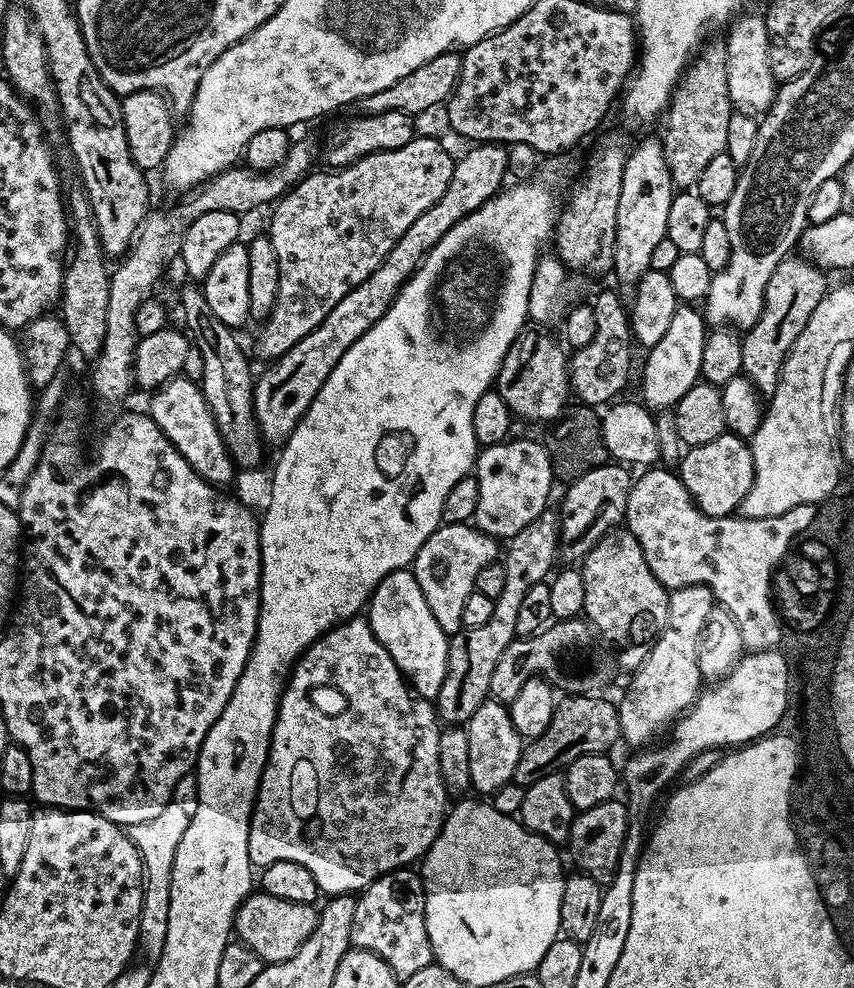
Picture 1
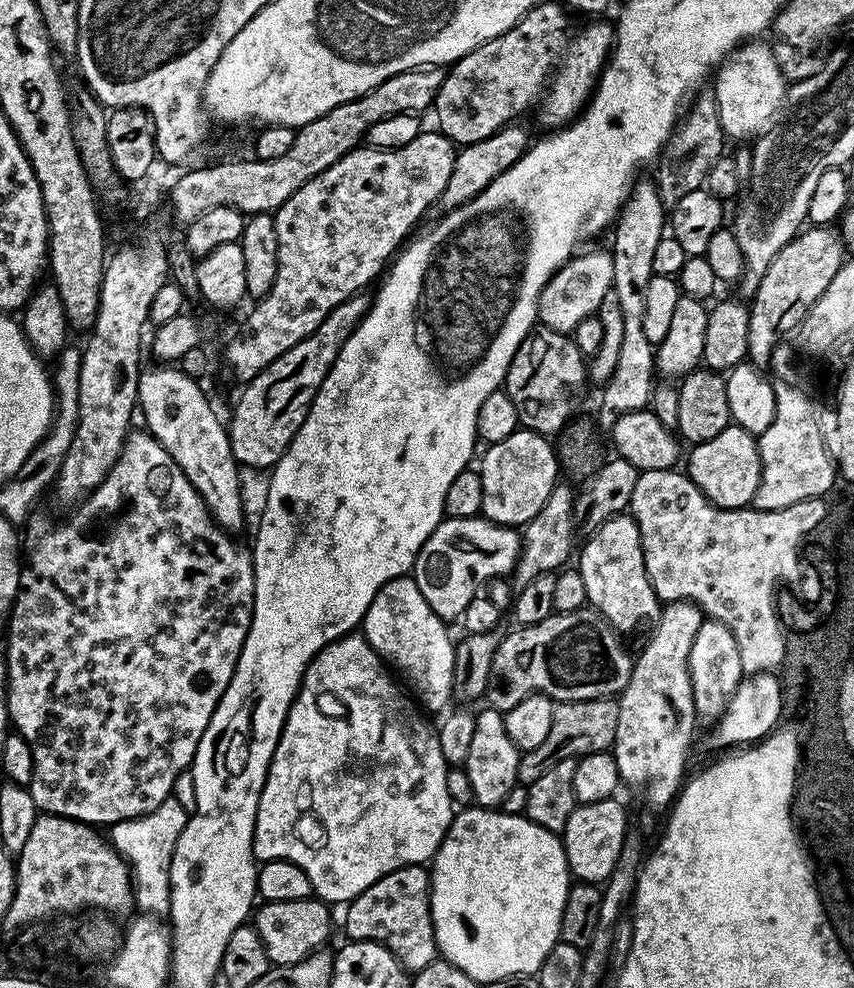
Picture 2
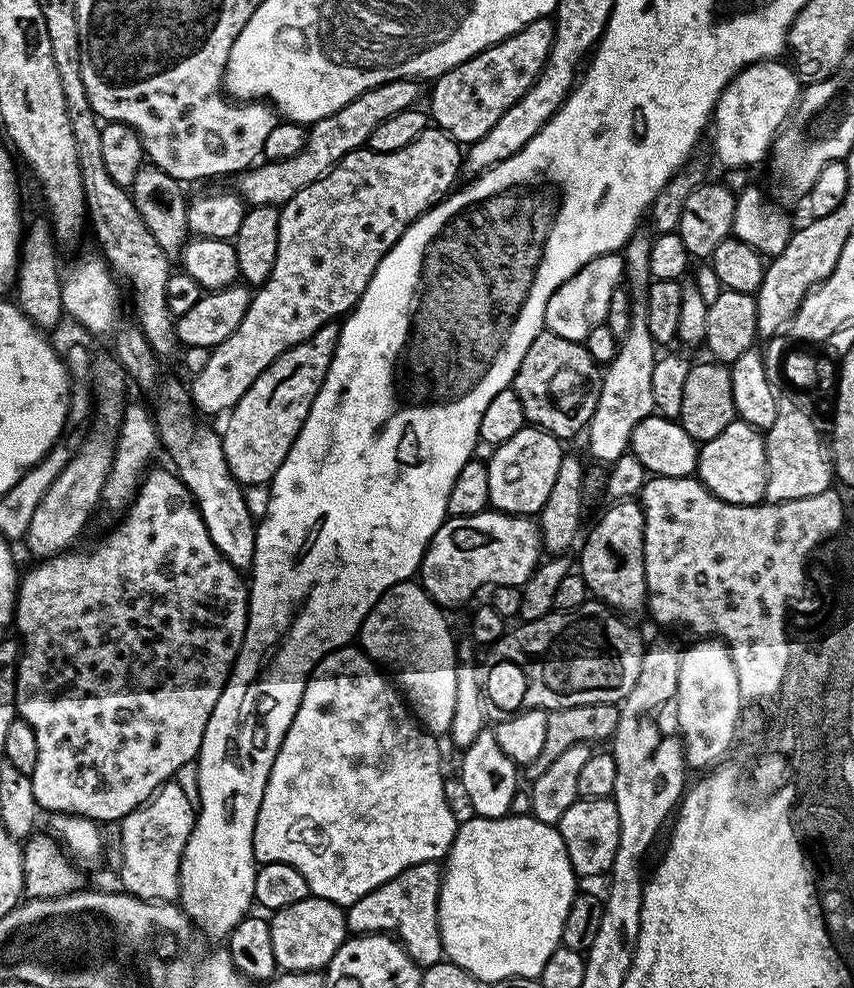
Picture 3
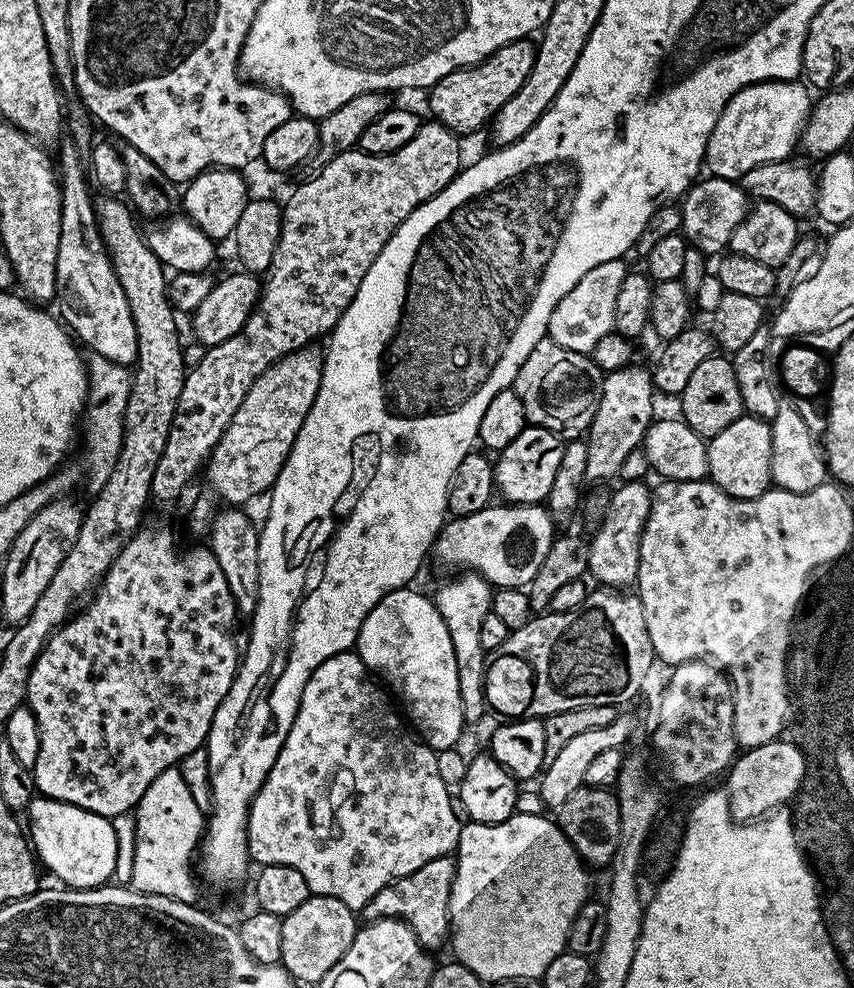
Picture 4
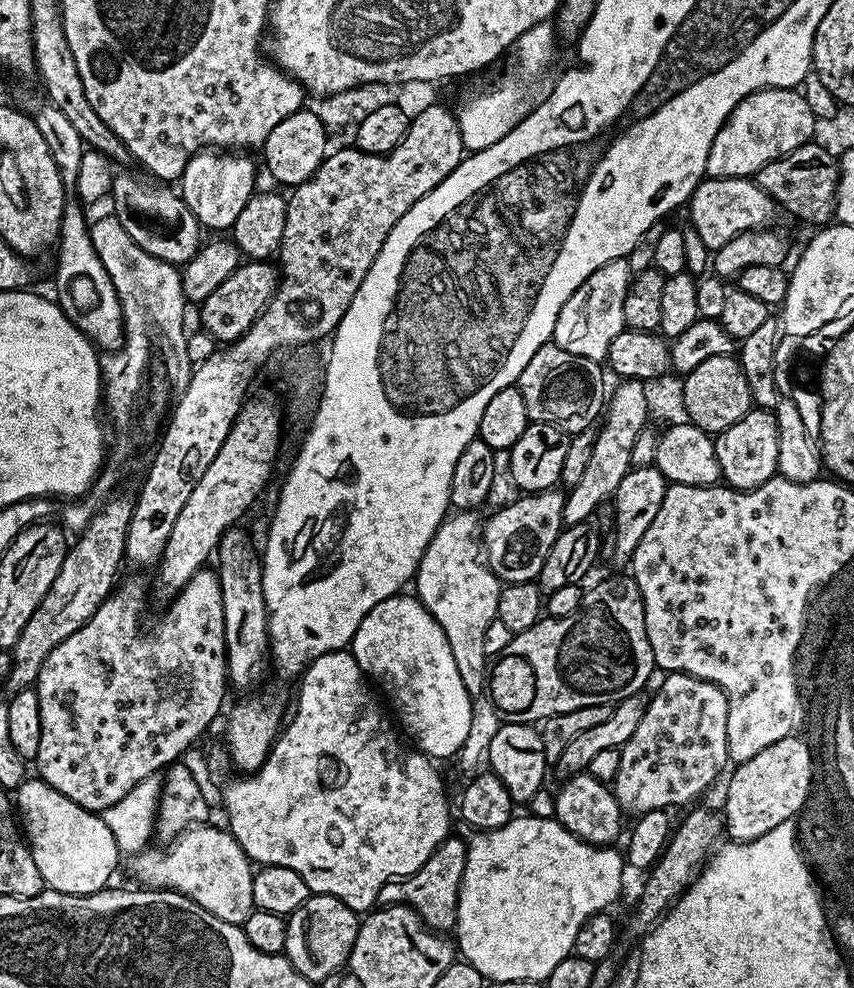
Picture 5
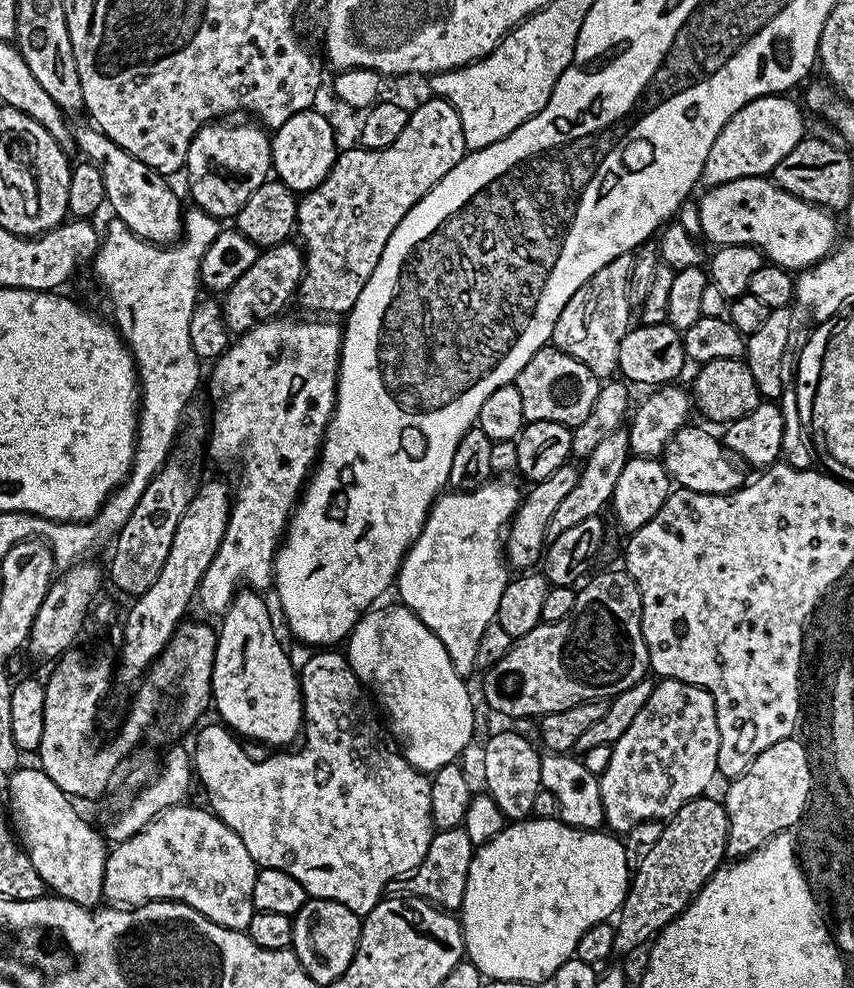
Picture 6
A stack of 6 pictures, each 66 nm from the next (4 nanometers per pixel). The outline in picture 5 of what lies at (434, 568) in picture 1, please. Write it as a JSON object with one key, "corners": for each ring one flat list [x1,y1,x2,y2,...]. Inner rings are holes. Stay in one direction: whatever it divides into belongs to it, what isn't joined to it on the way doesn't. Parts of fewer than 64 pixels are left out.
{"corners":[[560,490,546,492,530,492,519,497,513,504,500,508,489,520,482,524,482,547,486,553,486,563,501,581,509,584,526,583,535,581,542,570,542,562,546,562,546,554,550,554,550,546,561,534,564,523,564,498,565,493]]}

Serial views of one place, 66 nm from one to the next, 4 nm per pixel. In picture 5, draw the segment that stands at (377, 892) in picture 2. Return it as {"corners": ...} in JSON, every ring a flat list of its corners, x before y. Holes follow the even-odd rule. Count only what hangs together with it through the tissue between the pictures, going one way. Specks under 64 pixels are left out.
{"corners":[[456,834,449,835,426,858,426,862,418,871,398,880,392,880,382,886,376,904,387,906,389,904,404,904,420,915,424,925,437,934,448,934,456,927,458,914,458,898,462,886,462,874,466,870,466,854,468,853,468,840,459,840]]}

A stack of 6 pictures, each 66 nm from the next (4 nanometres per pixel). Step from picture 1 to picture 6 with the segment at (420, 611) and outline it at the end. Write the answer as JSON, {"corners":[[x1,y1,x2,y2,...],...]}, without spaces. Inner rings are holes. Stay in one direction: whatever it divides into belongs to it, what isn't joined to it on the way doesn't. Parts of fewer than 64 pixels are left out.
{"corners":[[393,602,389,608,373,607,360,617,346,641,346,655,354,674,374,697,375,703,388,711,392,719,392,732,400,739,404,757,417,772,433,774,440,767,459,761,464,747,474,740,477,731,473,693,468,693,465,677,459,676,446,654,446,646,417,618,409,608]]}

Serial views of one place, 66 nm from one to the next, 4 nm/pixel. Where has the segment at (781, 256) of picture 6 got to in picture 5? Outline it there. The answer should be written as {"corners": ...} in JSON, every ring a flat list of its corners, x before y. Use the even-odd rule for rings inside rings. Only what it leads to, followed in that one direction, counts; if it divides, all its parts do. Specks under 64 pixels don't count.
{"corners":[[722,176,719,178,705,178,700,181,699,186,692,192,692,199,686,205,688,216,692,219,692,228,696,236,710,250,726,247,727,243,738,238,744,232,756,229,767,229,772,219,778,213,778,205,756,184,755,179,741,178,738,176]]}

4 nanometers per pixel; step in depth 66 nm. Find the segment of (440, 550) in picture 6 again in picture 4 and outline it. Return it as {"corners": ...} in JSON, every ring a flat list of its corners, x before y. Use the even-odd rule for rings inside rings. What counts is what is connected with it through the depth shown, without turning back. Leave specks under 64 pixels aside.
{"corners":[[471,570,465,571,457,580,448,580,434,595,434,603,450,630,450,642,454,642,454,662,458,662,458,690,462,694,462,710,468,724,472,724,486,712,484,698,484,665,486,654,482,650,479,630,482,618,492,611,493,585,483,576]]}

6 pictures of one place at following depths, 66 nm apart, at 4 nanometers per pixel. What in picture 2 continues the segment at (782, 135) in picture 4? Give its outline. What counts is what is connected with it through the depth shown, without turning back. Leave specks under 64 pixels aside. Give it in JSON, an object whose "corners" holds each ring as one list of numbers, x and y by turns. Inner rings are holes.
{"corners":[[760,42,741,44,724,61,718,72,720,78,714,86,724,135,729,141,744,140,752,135,755,137,781,111,786,100,786,72,782,64,779,64,781,61,777,53,773,49,772,53,764,44,756,43]]}

